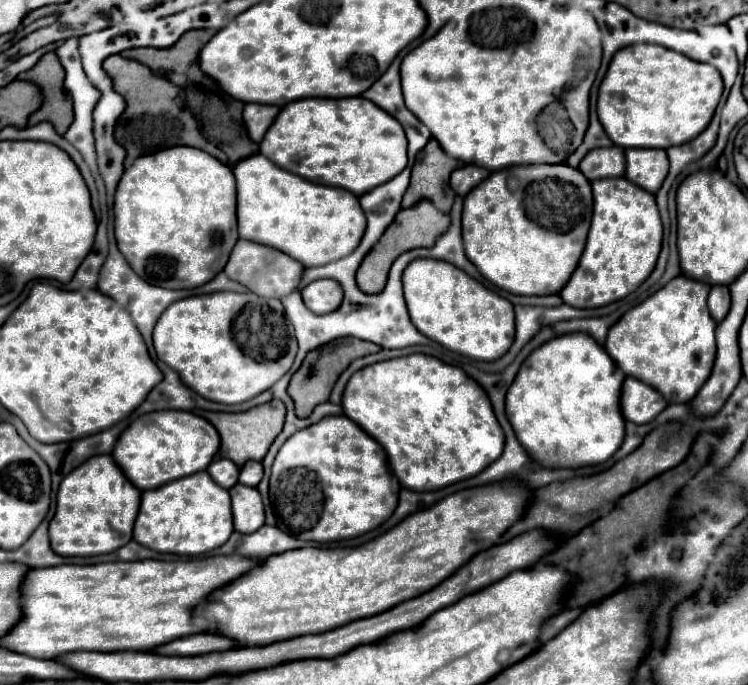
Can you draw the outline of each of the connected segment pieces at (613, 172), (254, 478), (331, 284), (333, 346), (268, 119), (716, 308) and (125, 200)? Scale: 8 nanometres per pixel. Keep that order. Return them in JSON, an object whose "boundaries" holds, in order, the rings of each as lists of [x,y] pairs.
{"boundaries":[[[[611,145],[609,149],[593,149],[583,157],[579,171],[589,181],[605,179],[605,177],[623,177],[625,153],[617,145]]],[[[247,461],[241,467],[241,475],[239,475],[239,483],[249,485],[249,487],[257,487],[259,481],[263,477],[263,465],[261,461]]],[[[317,279],[309,283],[301,295],[313,313],[331,313],[343,301],[343,289],[335,279]]],[[[345,337],[345,339],[335,339],[319,349],[313,349],[307,353],[303,365],[299,367],[299,371],[293,375],[291,383],[289,383],[289,395],[291,399],[295,401],[297,405],[297,415],[299,417],[309,417],[311,411],[319,405],[319,403],[325,403],[329,401],[329,395],[331,395],[331,389],[335,385],[335,381],[339,379],[339,375],[349,367],[349,363],[353,359],[359,359],[359,357],[365,357],[369,353],[377,353],[381,347],[379,345],[373,345],[373,343],[367,343],[367,341],[361,341],[361,339],[351,339],[351,337]]],[[[255,103],[245,105],[243,121],[245,121],[245,127],[247,127],[249,139],[259,143],[263,139],[265,131],[271,127],[277,113],[279,113],[279,107],[275,107],[275,105],[255,105]]],[[[717,285],[717,289],[711,289],[709,293],[709,311],[711,311],[711,317],[719,323],[727,311],[729,311],[729,305],[731,305],[731,297],[729,297],[729,287],[727,285]]],[[[169,147],[133,161],[117,185],[113,213],[117,247],[131,269],[143,281],[149,281],[149,285],[161,285],[165,289],[193,289],[211,281],[223,271],[229,253],[239,239],[233,171],[195,147]]]]}

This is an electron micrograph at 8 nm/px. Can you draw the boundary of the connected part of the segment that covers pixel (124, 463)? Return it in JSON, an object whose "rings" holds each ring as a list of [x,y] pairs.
{"rings":[[[153,411],[133,421],[119,437],[113,457],[123,473],[141,491],[157,489],[179,477],[205,471],[219,449],[219,433],[199,415],[189,411]]]}

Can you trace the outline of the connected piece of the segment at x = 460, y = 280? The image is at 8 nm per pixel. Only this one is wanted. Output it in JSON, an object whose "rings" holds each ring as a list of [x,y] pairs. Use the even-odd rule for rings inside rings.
{"rings":[[[415,259],[403,271],[403,293],[413,325],[443,347],[479,361],[495,361],[513,343],[513,305],[469,277],[463,269],[441,259]]]}

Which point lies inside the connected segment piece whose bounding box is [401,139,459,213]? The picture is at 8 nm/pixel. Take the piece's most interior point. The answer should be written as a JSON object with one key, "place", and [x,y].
{"place":[430,177]}

